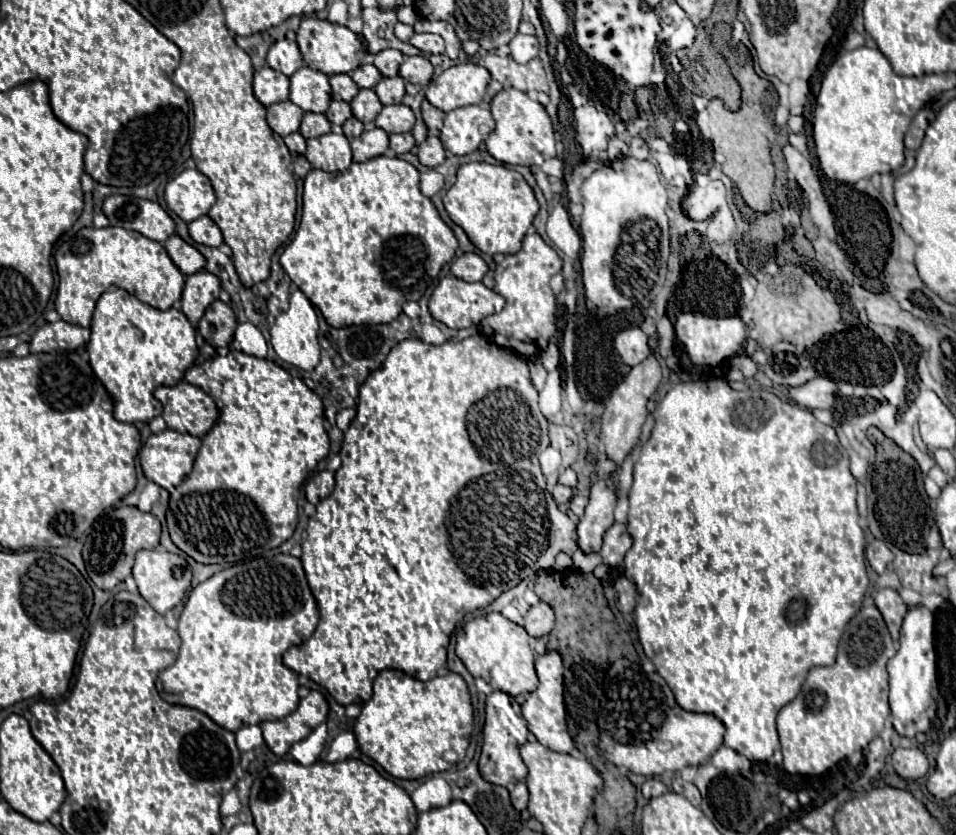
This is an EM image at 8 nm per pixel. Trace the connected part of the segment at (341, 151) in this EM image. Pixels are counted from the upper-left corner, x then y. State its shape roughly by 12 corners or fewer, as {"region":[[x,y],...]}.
{"region":[[342,133],[308,139],[306,159],[322,171],[344,171],[352,149]]}

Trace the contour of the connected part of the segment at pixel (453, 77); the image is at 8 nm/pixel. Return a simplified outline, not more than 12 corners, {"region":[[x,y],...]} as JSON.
{"region":[[476,63],[448,67],[426,99],[452,111],[482,103],[490,71]]}

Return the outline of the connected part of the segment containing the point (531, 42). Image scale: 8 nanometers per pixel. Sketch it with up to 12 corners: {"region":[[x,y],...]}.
{"region":[[518,33],[510,41],[516,63],[538,57],[538,39]]}

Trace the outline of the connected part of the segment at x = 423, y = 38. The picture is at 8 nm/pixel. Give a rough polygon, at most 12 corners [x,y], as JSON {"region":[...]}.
{"region":[[416,33],[414,47],[432,55],[444,53],[444,39],[434,33]]}

